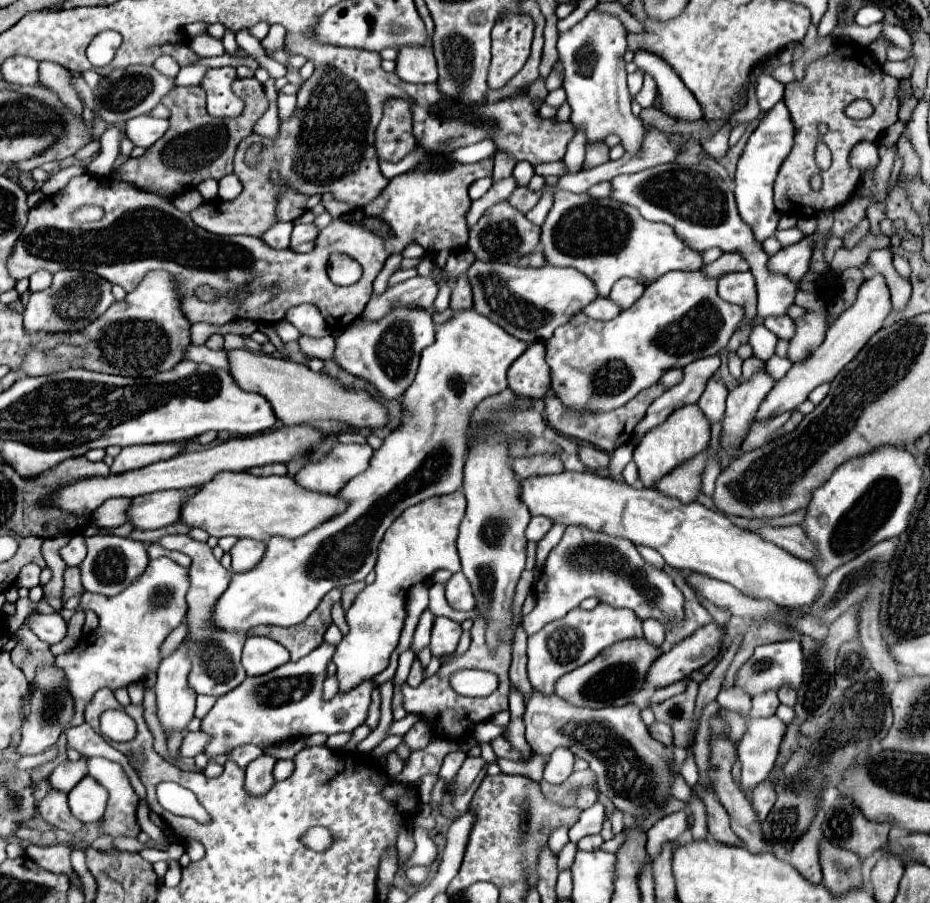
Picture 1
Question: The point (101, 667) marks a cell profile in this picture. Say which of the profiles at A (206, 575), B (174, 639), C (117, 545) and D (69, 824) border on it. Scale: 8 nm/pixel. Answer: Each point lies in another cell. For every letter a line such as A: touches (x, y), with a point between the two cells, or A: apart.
A: touches (185, 595)
B: touches (167, 637)
C: touches (123, 589)
D: apart

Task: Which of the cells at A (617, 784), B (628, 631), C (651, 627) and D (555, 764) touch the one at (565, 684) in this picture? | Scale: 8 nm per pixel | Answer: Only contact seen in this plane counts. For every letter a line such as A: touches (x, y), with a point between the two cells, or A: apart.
A: touches (587, 707)
B: touches (594, 657)
C: touches (651, 643)
D: apart

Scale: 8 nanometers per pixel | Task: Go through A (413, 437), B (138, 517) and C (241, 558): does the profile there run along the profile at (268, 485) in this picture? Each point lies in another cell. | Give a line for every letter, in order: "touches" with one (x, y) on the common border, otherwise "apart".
A: touches (313, 527)
B: touches (184, 502)
C: touches (252, 539)

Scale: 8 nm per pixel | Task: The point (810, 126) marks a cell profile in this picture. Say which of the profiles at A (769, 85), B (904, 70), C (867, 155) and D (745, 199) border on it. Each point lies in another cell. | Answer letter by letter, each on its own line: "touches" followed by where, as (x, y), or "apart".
A: touches (783, 92)
B: touches (888, 73)
C: touches (850, 152)
D: touches (784, 158)

